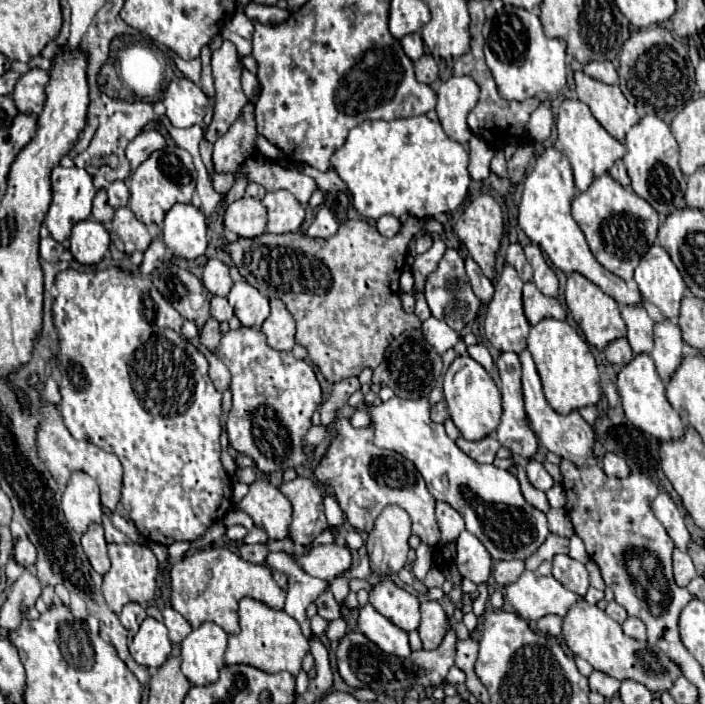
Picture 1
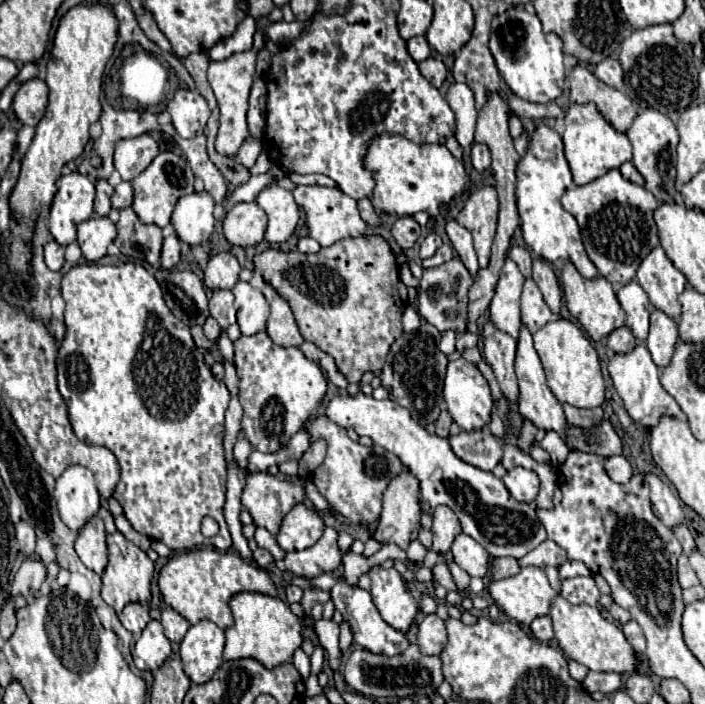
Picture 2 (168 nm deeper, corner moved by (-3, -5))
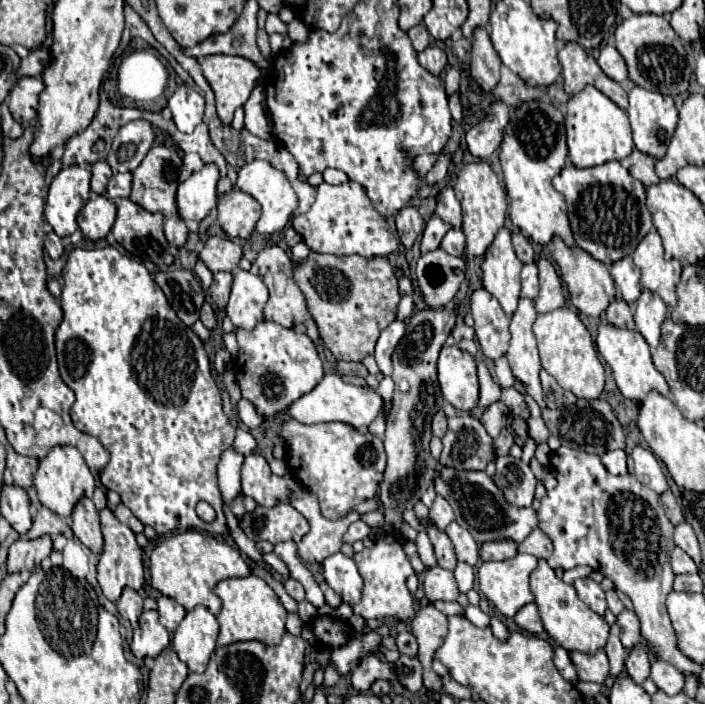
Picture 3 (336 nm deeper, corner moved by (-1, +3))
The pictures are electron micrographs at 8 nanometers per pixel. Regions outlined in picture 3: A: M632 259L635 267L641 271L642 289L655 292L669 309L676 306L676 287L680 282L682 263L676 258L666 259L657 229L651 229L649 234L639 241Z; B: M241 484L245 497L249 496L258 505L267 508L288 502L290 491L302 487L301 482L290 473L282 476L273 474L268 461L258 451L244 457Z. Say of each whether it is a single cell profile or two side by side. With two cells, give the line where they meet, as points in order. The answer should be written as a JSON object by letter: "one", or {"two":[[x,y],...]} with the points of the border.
{"A":"one","B":"one"}

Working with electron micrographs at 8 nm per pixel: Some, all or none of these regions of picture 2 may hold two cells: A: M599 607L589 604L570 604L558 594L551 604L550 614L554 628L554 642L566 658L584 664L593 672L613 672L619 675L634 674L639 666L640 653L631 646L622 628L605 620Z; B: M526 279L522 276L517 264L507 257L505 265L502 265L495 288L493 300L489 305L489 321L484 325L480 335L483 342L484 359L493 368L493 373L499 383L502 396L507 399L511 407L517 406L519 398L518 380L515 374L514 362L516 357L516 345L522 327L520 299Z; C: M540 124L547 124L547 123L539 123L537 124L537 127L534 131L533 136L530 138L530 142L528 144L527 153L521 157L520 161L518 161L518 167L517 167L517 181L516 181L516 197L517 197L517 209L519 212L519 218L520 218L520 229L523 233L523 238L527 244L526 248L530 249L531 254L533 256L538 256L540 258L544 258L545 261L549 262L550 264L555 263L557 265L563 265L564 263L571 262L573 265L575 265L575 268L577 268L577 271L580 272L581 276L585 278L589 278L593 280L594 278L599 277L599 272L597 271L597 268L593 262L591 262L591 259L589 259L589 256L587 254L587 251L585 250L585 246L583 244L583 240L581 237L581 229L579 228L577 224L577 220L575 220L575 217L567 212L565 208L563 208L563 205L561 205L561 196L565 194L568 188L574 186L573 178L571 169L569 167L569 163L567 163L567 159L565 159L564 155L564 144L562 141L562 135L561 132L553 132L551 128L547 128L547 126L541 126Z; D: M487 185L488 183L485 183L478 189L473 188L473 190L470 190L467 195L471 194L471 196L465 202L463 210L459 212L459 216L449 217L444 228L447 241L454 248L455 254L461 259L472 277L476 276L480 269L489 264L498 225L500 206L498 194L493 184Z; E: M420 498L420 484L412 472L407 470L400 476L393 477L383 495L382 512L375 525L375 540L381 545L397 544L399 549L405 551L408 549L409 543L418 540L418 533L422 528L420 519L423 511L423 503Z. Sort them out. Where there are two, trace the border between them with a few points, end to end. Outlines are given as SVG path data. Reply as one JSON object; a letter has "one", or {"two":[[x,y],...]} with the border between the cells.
{"A":"one","B":{"two":[[489,321],[502,331],[515,341]]},"C":"one","D":{"two":[[454,216],[471,234],[471,240],[480,268]]},"E":"one"}

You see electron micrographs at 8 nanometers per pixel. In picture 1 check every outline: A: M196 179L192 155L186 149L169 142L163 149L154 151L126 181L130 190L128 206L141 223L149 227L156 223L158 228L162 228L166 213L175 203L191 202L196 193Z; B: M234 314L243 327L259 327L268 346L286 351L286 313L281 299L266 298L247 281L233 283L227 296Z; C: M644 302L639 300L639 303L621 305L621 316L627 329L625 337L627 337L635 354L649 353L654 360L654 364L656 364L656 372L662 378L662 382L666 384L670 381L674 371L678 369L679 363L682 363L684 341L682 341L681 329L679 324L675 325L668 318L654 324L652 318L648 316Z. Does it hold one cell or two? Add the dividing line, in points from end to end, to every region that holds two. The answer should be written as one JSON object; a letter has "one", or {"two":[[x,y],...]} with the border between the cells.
{"A":"one","B":{"two":[[269,299],[269,313],[260,325],[261,327]]},"C":{"two":[[654,324],[652,328],[653,345],[650,348],[649,354]]}}

